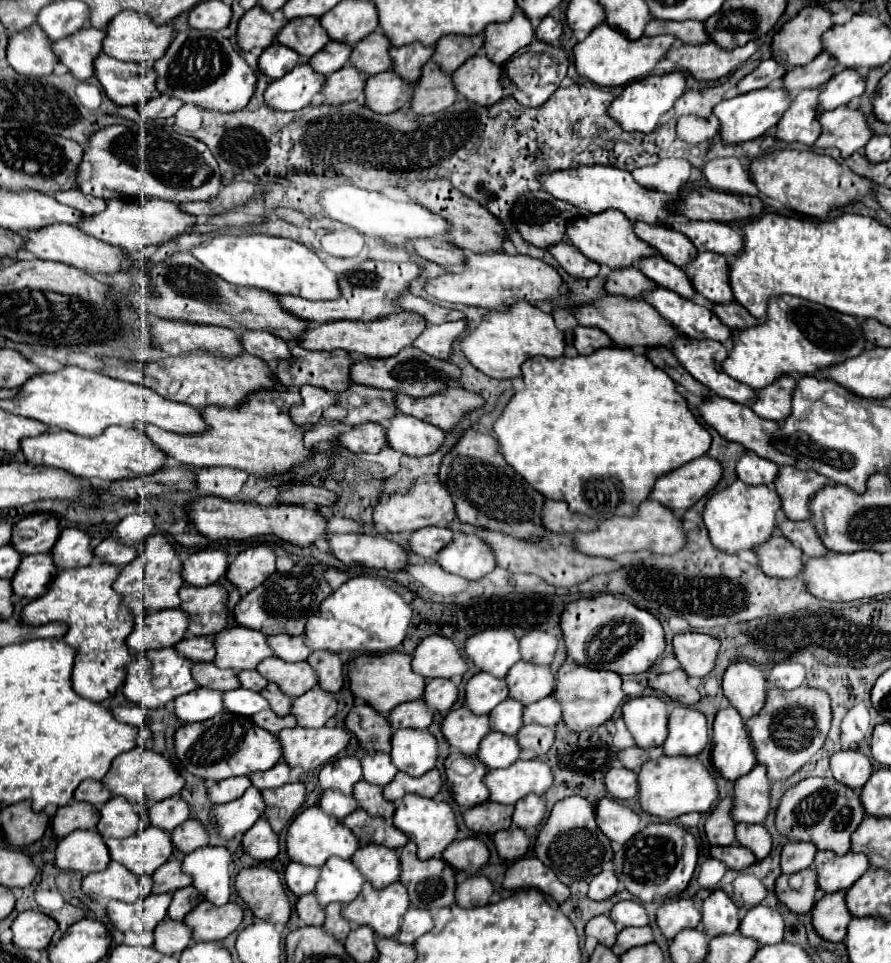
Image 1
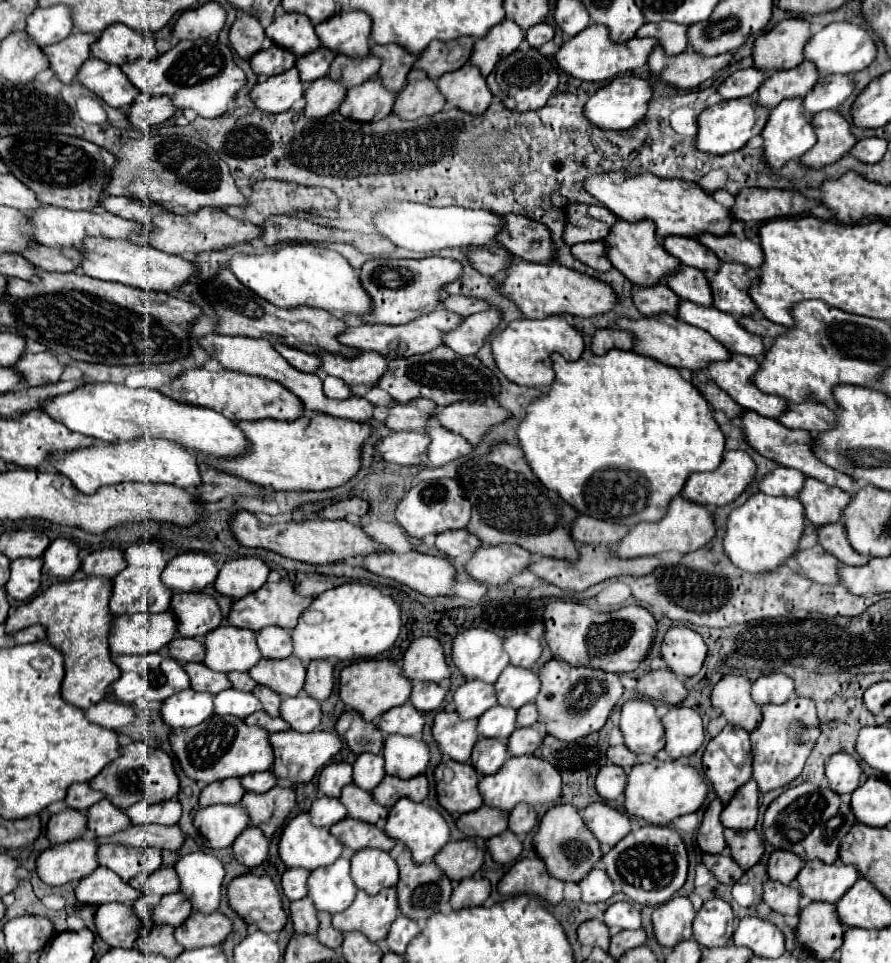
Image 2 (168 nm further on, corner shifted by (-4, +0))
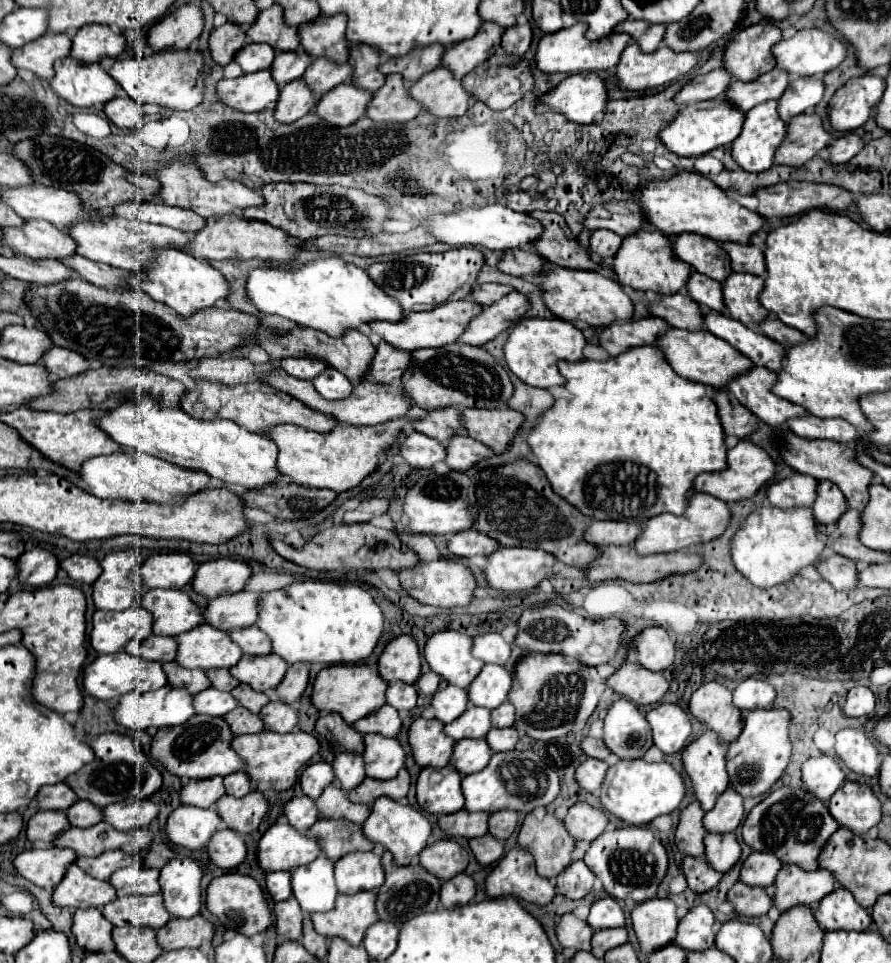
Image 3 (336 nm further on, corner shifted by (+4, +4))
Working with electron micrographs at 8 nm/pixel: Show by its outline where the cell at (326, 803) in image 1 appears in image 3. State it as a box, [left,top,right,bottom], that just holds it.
[285,795,321,831]

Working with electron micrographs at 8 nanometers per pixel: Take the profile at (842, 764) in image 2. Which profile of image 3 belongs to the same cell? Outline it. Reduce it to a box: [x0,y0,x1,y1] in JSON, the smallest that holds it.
[803,755,845,801]

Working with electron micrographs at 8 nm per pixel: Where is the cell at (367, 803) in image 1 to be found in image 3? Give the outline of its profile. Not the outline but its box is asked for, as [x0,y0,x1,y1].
[317,785,371,825]

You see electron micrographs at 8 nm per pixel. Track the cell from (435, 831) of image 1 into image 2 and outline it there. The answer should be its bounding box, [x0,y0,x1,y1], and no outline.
[383,799,449,865]

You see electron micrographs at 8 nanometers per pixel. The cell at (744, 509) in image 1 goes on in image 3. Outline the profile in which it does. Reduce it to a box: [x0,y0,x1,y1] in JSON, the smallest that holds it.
[729,503,825,587]

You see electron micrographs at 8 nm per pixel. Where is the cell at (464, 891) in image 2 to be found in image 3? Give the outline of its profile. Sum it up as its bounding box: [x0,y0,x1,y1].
[441,873,475,909]

